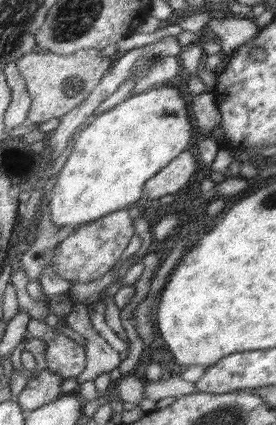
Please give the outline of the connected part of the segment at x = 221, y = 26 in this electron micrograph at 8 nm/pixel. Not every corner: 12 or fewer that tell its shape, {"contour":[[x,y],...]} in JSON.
{"contour":[[211,18],[206,29],[221,38],[222,53],[260,32],[253,18]]}

